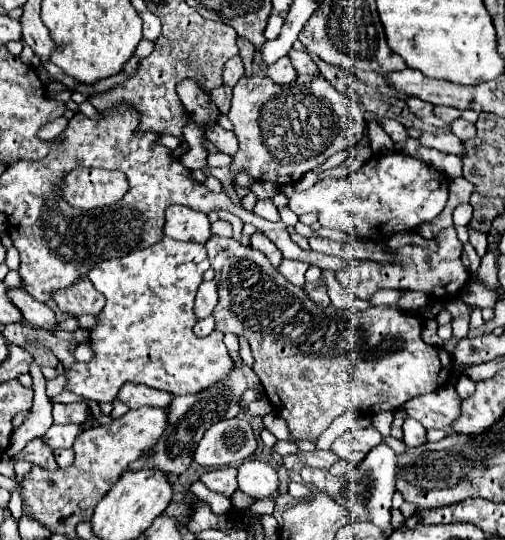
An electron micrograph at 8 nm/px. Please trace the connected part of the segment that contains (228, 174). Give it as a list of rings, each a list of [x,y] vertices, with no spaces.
[[[222,167],[222,169],[208,169],[208,173],[210,173],[212,177],[216,177],[216,179],[222,183],[224,193],[232,199],[232,203],[238,205],[238,207],[242,207],[242,199],[238,199],[236,191],[232,189],[232,171],[230,171],[228,167]]]

